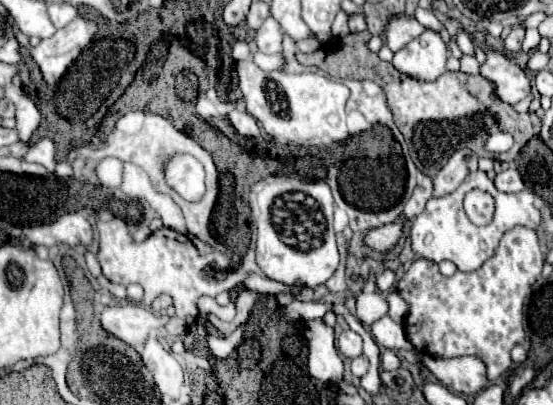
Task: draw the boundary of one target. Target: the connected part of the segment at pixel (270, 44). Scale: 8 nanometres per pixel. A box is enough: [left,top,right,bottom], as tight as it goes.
[255,18,283,54]

